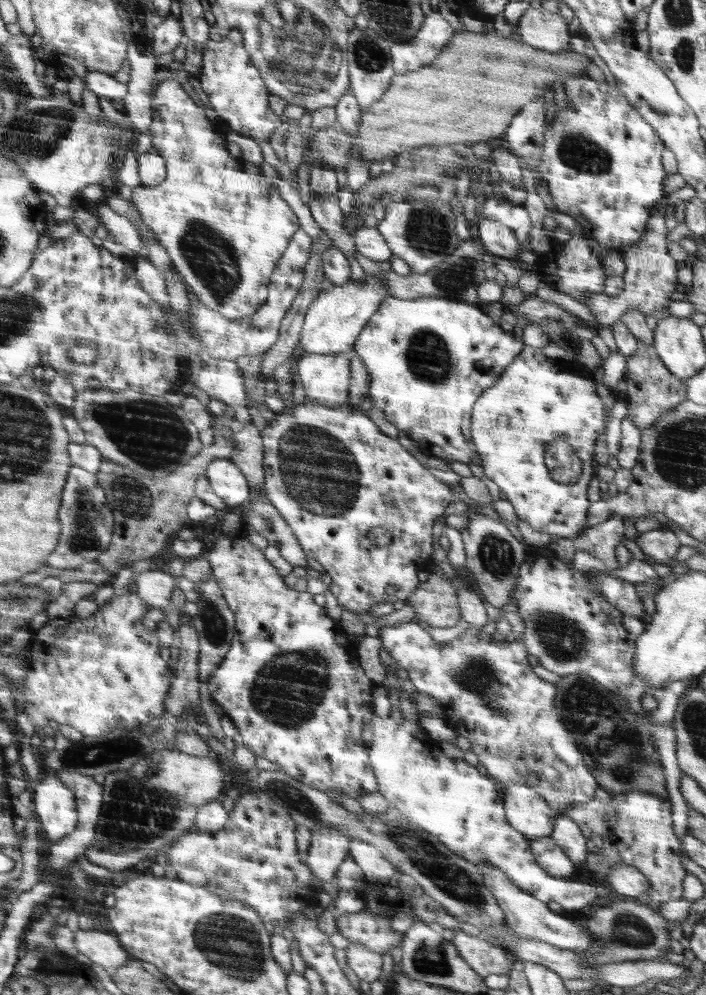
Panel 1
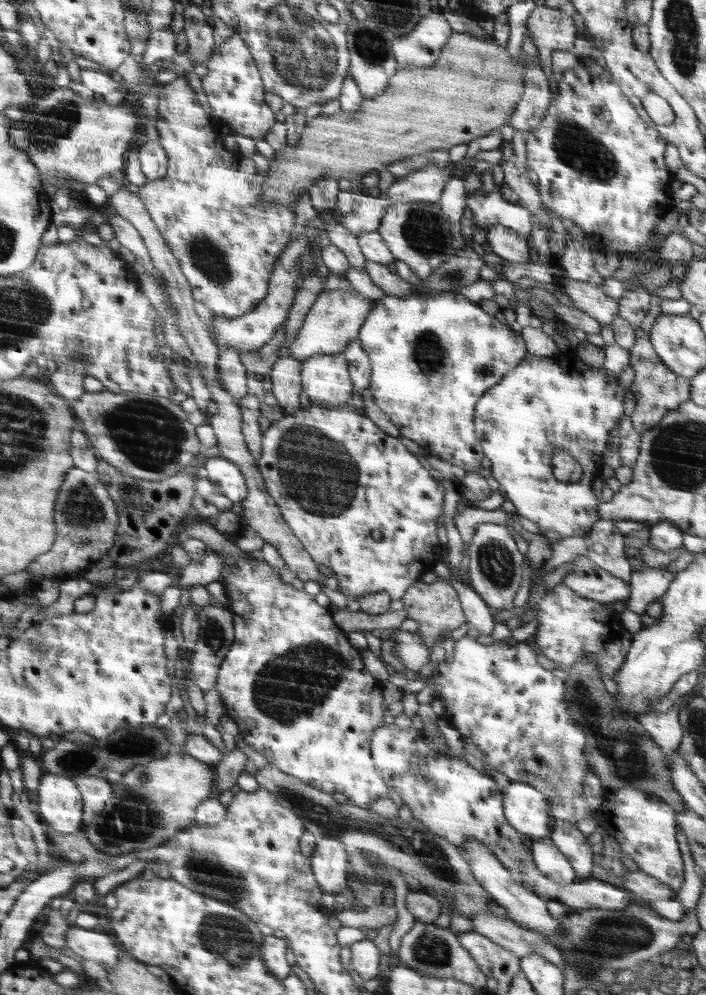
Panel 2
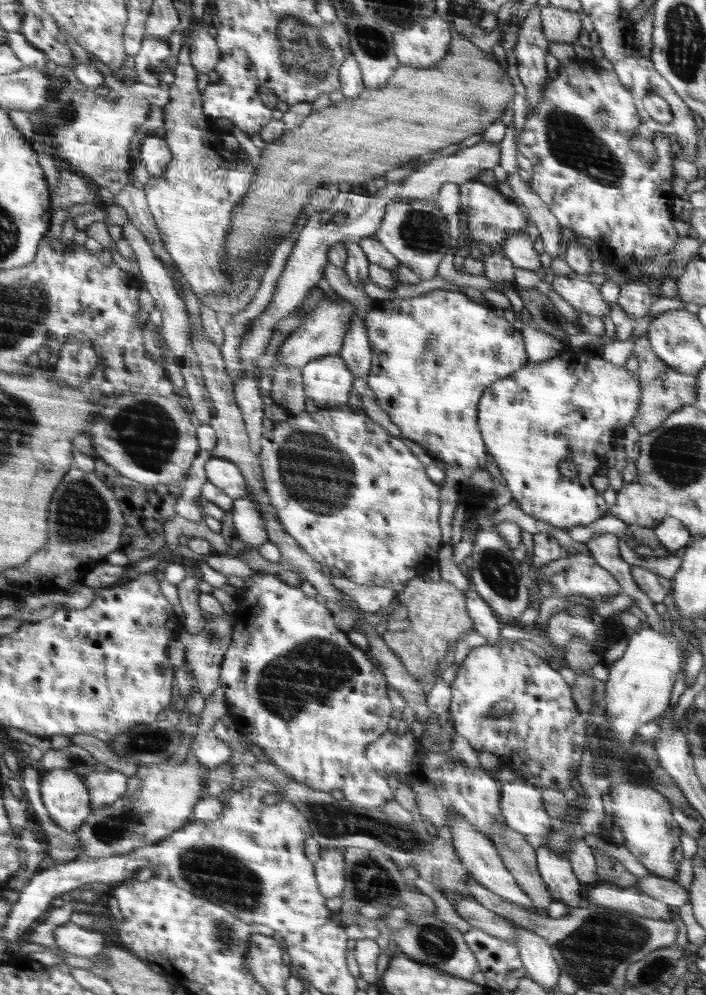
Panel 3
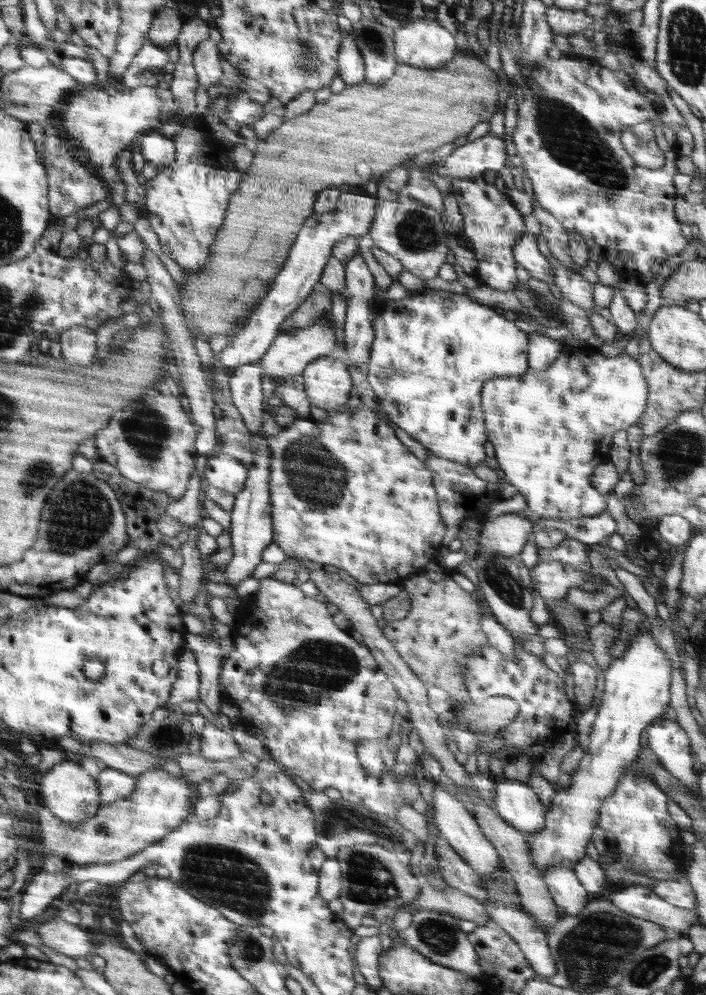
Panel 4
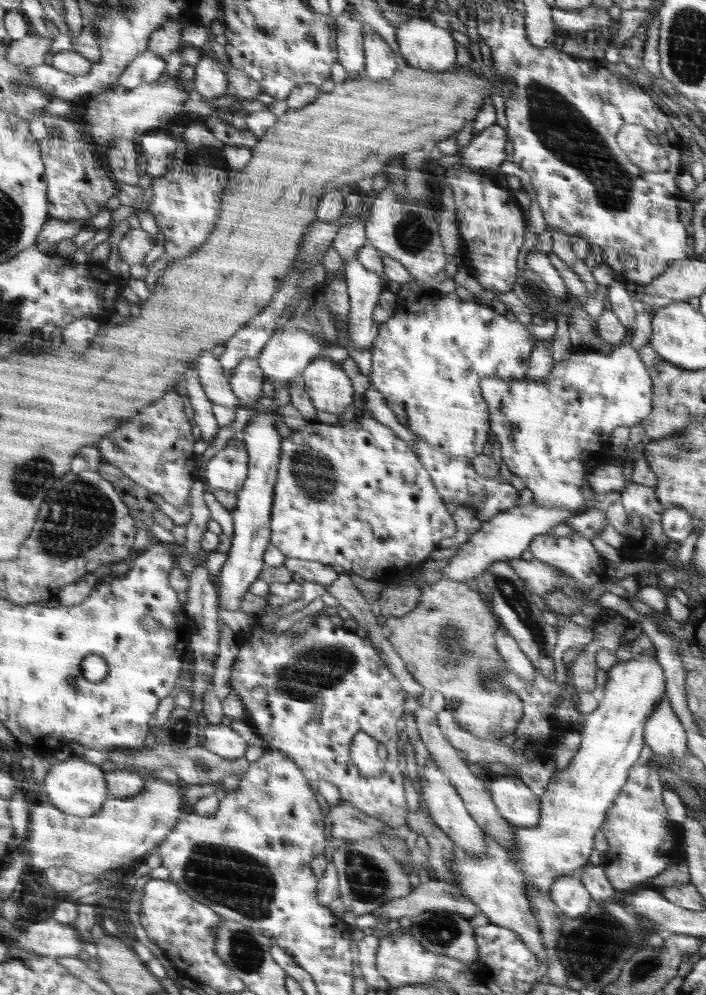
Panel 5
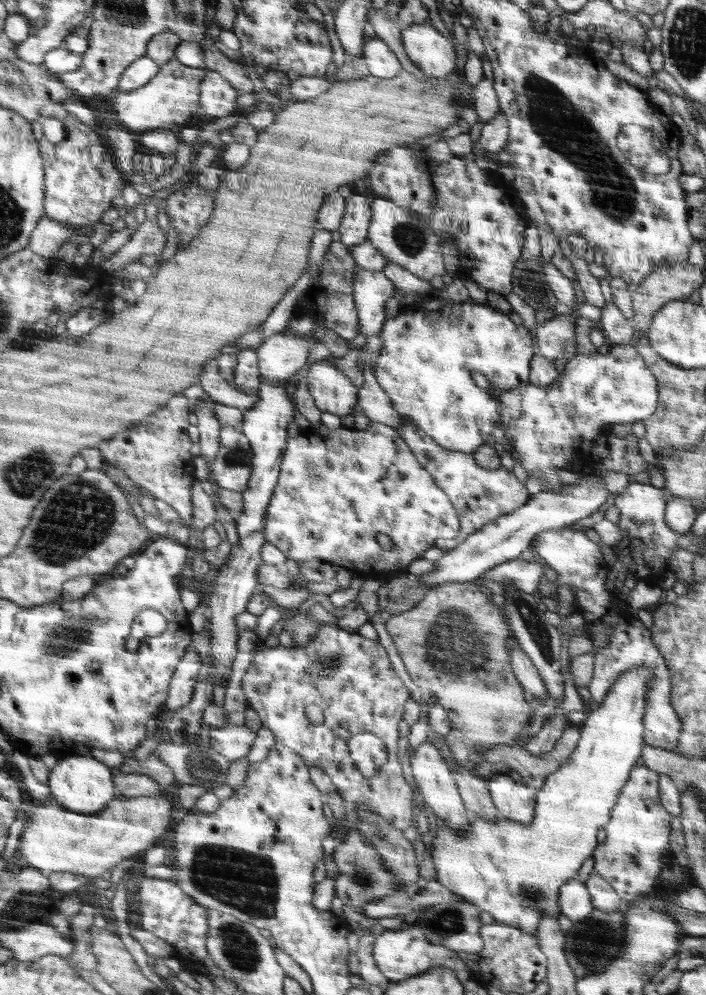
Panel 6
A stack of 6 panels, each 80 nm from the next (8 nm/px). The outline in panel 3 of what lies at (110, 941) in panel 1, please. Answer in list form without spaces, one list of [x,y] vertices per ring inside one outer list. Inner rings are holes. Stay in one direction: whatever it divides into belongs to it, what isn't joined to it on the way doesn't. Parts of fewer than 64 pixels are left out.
[[[70,921],[55,928],[53,938],[64,953],[89,959],[102,958],[107,947],[104,936],[95,928],[87,929]]]

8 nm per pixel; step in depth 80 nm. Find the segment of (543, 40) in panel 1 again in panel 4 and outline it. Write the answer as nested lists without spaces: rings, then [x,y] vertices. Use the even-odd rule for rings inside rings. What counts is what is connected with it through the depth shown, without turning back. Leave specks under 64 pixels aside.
[[[554,5],[547,7],[546,18],[554,36],[560,34],[568,37],[570,34],[582,32],[593,22],[585,11],[561,9]]]

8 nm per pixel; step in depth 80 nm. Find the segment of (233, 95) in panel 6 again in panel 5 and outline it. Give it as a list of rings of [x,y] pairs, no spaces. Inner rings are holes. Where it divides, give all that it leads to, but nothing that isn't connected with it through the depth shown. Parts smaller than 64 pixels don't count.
[[[208,53],[202,54],[196,65],[196,79],[194,89],[202,96],[204,102],[208,102],[211,108],[218,110],[211,101],[225,96],[231,92],[230,83],[220,70],[220,67],[212,60]]]

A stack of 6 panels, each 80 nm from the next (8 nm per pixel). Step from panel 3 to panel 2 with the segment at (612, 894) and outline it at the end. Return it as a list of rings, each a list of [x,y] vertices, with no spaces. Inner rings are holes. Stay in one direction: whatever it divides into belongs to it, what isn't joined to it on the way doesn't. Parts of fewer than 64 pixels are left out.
[[[395,723],[377,726],[371,734],[371,758],[375,768],[383,775],[387,788],[394,788],[403,804],[432,833],[462,850],[466,839],[476,839],[486,845],[493,856],[512,874],[518,875],[524,888],[542,900],[558,900],[569,906],[570,911],[588,909],[623,909],[629,904],[651,908],[648,898],[634,896],[620,886],[598,879],[579,879],[573,883],[559,883],[550,880],[535,865],[533,853],[522,844],[521,833],[508,824],[503,813],[503,788],[489,774],[478,772],[468,766],[465,760],[454,756],[442,756],[426,746],[423,730],[411,725],[400,728]]]

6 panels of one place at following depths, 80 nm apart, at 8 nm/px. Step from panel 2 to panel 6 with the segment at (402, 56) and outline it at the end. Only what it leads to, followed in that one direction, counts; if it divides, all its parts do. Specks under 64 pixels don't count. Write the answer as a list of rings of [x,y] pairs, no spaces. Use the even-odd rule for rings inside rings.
[[[429,21],[403,28],[401,41],[408,58],[428,76],[447,78],[459,63],[459,56],[450,40]]]

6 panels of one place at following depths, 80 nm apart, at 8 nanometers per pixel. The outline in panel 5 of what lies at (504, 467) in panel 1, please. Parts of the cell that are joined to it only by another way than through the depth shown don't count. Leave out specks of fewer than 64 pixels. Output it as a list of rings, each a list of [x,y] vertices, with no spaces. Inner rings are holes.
[[[628,342],[615,345],[611,354],[573,352],[570,358],[555,362],[551,373],[539,381],[524,378],[508,382],[492,377],[483,378],[479,385],[488,405],[497,458],[503,460],[508,470],[524,482],[524,488],[532,492],[534,502],[544,508],[559,506],[579,510],[585,502],[595,502],[597,498],[585,476],[597,466],[588,460],[594,460],[601,454],[601,445],[610,440],[616,428],[634,426],[652,410],[653,384],[650,375],[638,352]]]

